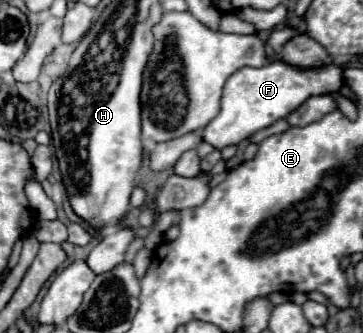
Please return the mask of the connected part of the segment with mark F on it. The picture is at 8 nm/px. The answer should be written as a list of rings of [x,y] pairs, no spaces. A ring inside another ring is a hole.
[[[283,61],[267,63],[261,69],[243,67],[235,71],[227,85],[223,87],[221,111],[219,115],[201,131],[203,141],[213,145],[215,149],[223,149],[227,145],[237,145],[243,139],[249,139],[255,131],[273,125],[277,119],[287,117],[295,111],[303,101],[321,93],[337,93],[343,85],[343,69],[339,65],[329,65],[321,69],[297,69],[285,65]]]

